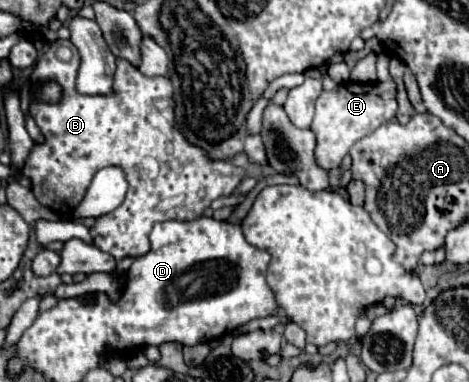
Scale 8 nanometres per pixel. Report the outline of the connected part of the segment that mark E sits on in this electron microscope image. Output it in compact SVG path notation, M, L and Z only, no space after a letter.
M378 53L376 83L342 83L334 91L322 91L316 99L316 115L310 129L316 133L316 163L326 171L340 167L356 141L394 117L398 105L394 101L396 87L388 75L388 61L390 59L384 53Z

